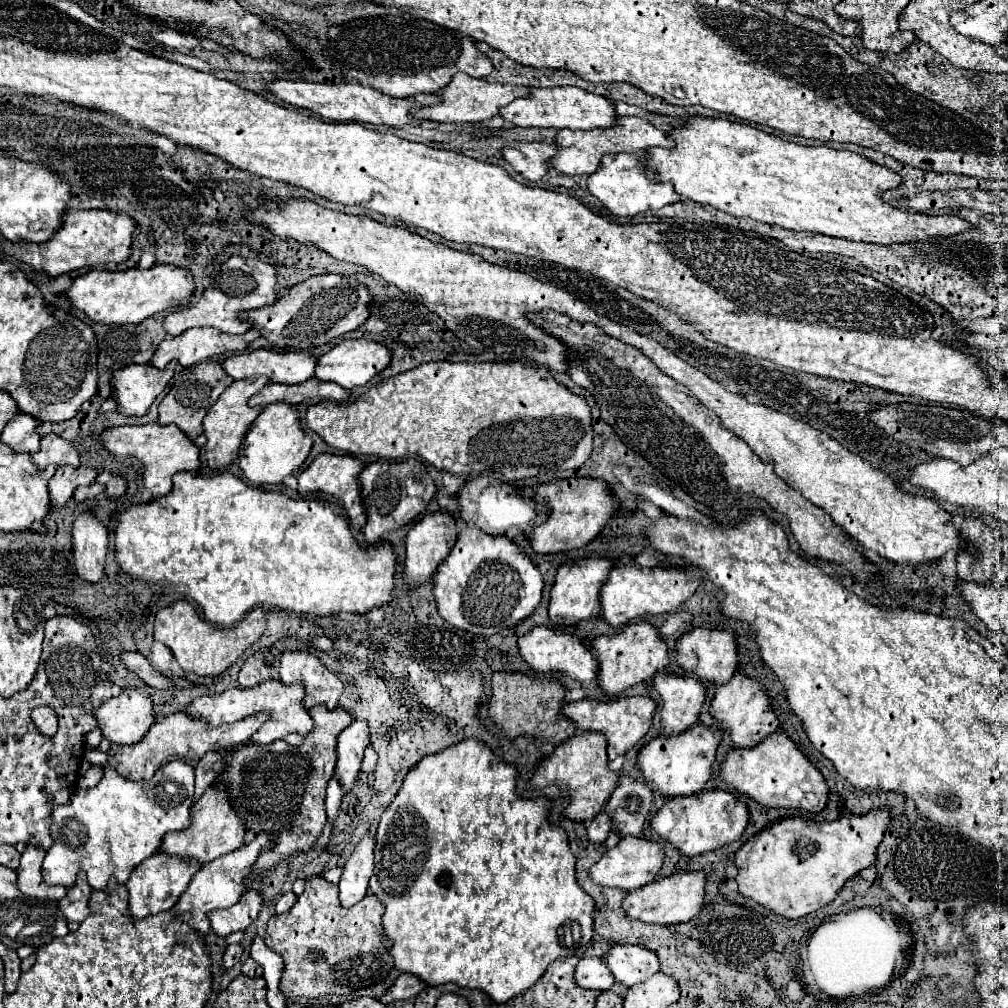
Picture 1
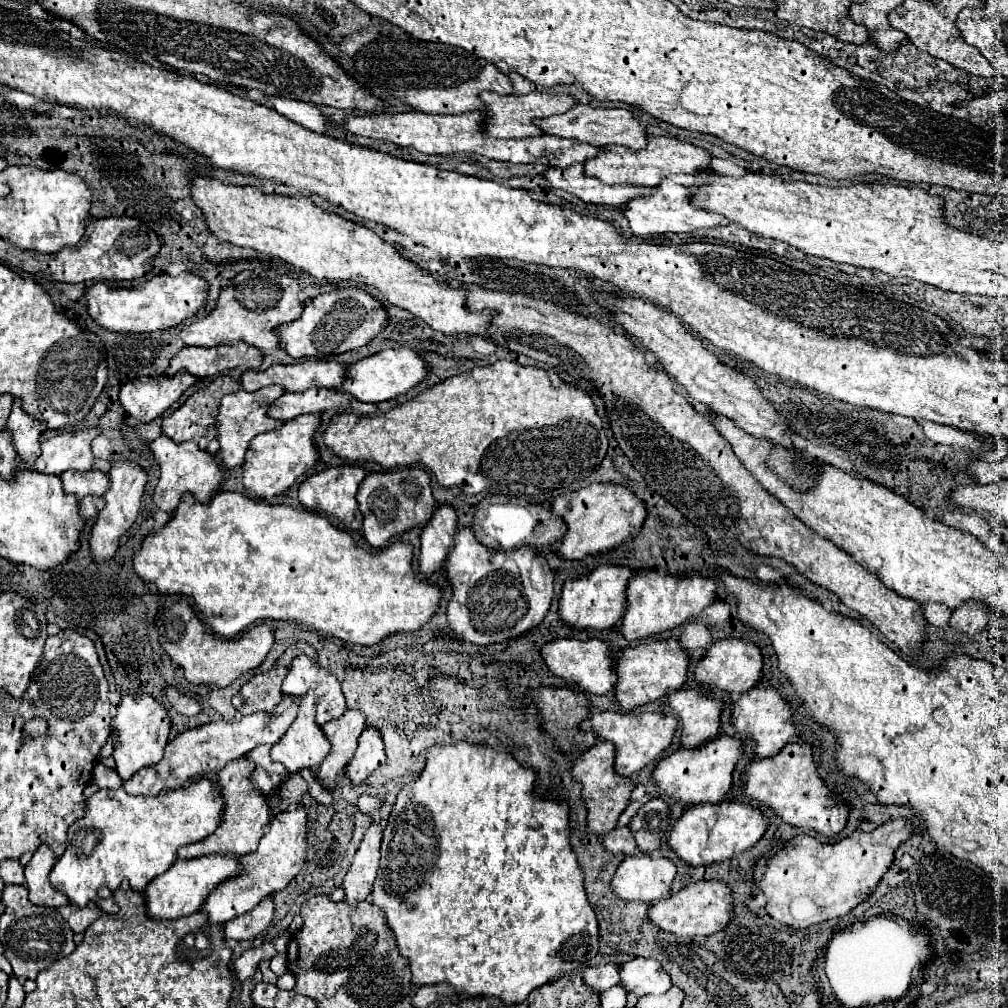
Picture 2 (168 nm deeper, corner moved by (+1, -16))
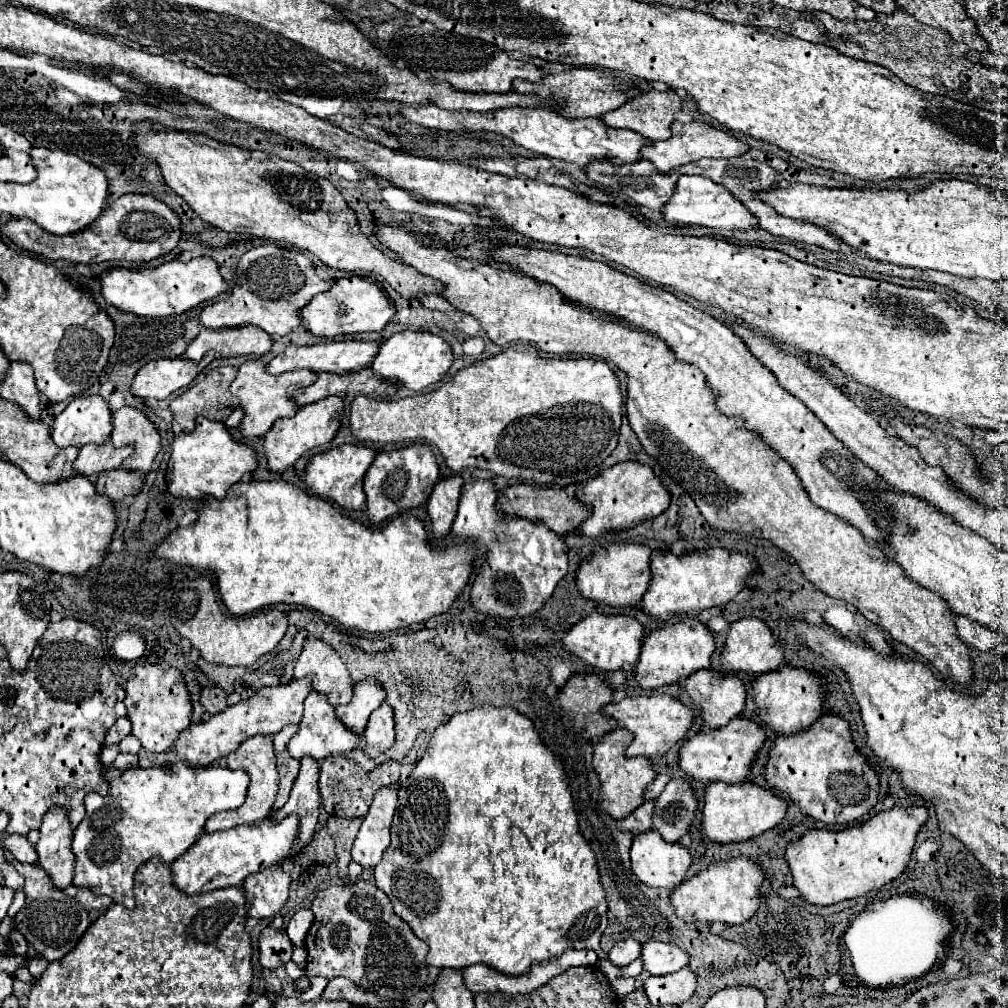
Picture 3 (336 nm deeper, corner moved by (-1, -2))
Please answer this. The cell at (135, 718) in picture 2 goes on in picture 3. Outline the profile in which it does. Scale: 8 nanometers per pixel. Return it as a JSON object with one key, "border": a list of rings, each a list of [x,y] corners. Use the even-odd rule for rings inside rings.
{"border":[[[166,662],[138,664],[132,672],[134,674],[128,678],[124,700],[128,708],[128,718],[132,722],[132,734],[142,742],[146,750],[168,752],[180,732],[184,732],[192,720],[192,702],[186,680],[178,668]]]}

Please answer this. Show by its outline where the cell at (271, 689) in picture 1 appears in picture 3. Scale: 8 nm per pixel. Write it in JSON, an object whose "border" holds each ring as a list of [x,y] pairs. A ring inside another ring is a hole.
{"border":[[[310,692],[310,696],[304,702],[304,716],[302,716],[302,722],[300,722],[300,730],[298,730],[296,736],[292,736],[292,740],[288,744],[288,752],[294,758],[302,758],[302,756],[310,754],[316,760],[324,760],[326,756],[334,756],[334,754],[356,750],[360,746],[362,738],[364,738],[362,734],[354,734],[352,730],[348,730],[340,722],[340,718],[336,716],[334,708],[328,704],[324,694]]]}

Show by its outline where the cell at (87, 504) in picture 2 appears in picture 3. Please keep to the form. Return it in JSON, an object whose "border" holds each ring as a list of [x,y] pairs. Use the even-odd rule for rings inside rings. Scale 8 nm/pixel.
{"border":[[[114,468],[108,472],[100,472],[96,478],[96,490],[114,502],[122,502],[126,496],[136,496],[144,486],[146,474],[126,470],[126,468]]]}

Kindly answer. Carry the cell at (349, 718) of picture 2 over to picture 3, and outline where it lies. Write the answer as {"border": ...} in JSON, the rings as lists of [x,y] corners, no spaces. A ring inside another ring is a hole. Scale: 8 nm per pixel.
{"border":[[[364,678],[354,684],[350,704],[338,706],[336,716],[356,734],[362,734],[370,714],[384,702],[384,688],[376,678]]]}

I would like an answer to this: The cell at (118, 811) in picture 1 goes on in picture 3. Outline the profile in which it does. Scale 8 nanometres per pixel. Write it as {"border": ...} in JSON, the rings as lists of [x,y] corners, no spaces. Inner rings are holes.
{"border":[[[184,762],[170,768],[132,768],[110,782],[110,794],[86,796],[86,818],[74,830],[76,874],[74,884],[106,894],[122,906],[134,906],[132,886],[136,870],[158,856],[164,864],[180,858],[204,832],[206,820],[224,810],[238,808],[250,778],[244,770],[206,766],[192,770]]]}

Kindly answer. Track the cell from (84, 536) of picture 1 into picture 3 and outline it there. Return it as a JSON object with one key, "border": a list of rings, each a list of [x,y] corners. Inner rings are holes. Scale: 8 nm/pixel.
{"border":[[[122,406],[114,414],[114,430],[112,444],[126,446],[132,444],[134,452],[124,460],[124,468],[148,472],[156,454],[160,452],[160,432],[154,422],[146,418],[146,414],[134,406]]]}

